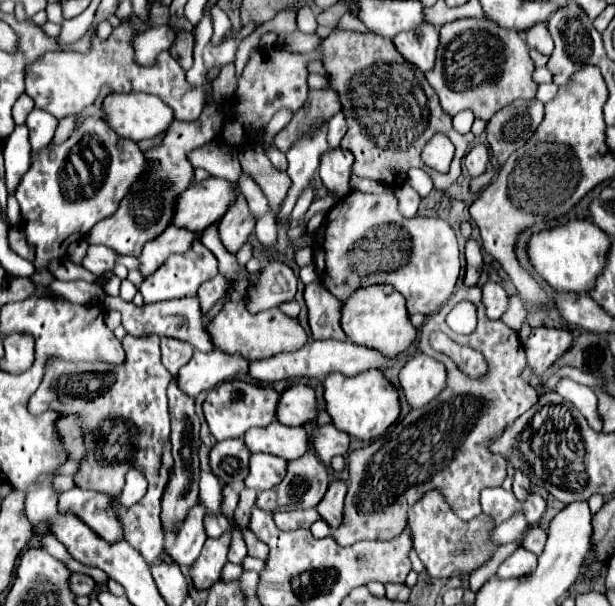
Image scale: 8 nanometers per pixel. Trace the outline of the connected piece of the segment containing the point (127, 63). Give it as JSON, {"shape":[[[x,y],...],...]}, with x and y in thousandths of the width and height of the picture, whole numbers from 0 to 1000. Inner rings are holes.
{"shape":[[[202,30],[198,40],[185,46],[172,66],[153,56],[146,86],[140,89],[114,83],[75,86],[42,116],[42,155],[59,168],[59,178],[85,188],[94,198],[114,188],[130,188],[140,175],[146,175],[159,162],[166,142],[179,142],[179,149],[189,155],[195,152],[250,155],[283,182],[286,198],[296,201],[319,198],[335,172],[335,152],[302,135],[299,116],[273,86],[260,86],[247,109],[221,106],[215,79],[215,66],[221,56],[224,50],[211,40],[208,30]]]}

